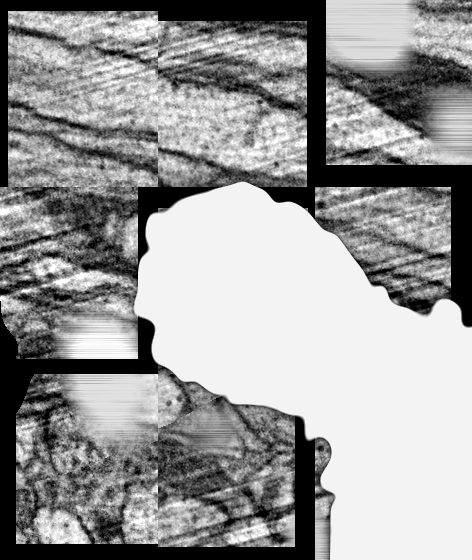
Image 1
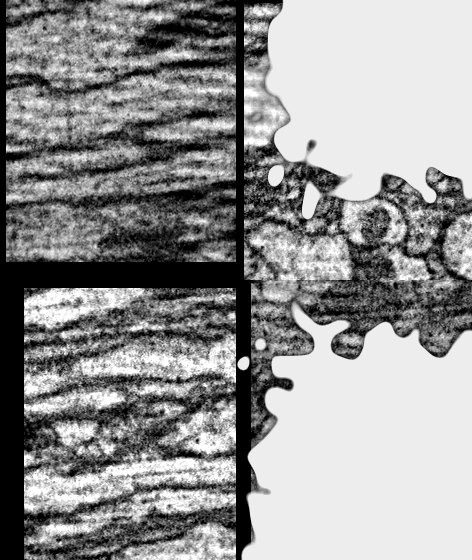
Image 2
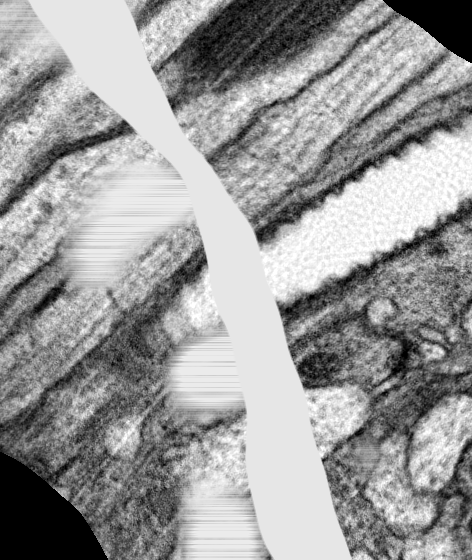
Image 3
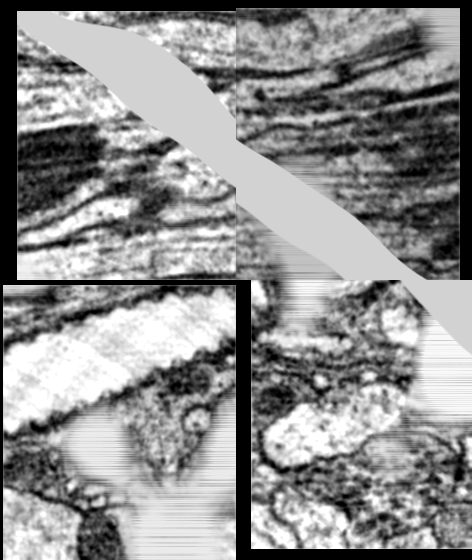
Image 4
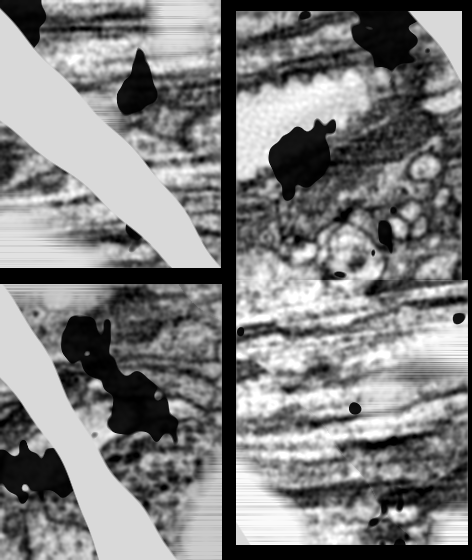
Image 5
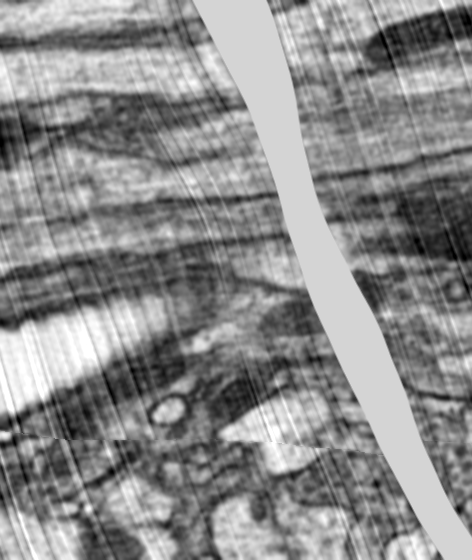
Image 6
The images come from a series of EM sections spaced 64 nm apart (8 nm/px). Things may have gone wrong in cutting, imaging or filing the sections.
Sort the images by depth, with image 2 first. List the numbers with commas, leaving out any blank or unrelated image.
2, 5, 6, 4, 3, 1

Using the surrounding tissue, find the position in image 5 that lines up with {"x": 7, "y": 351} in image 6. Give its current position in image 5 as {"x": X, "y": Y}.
{"x": 274, "y": 103}

